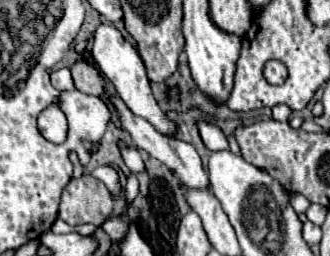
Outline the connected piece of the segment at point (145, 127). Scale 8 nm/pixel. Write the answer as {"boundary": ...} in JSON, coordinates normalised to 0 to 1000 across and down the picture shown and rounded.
{"boundary":[[[345,375],[345,383],[339,383],[339,414],[345,414],[352,438],[358,438],[358,461],[364,461],[370,500],[388,508],[394,531],[400,531],[400,547],[412,555],[412,578],[430,578],[430,586],[442,586],[455,609],[467,609],[467,617],[479,617],[485,633],[497,633],[497,641],[545,695],[545,711],[552,711],[558,727],[570,727],[570,734],[630,734],[630,727],[636,727],[630,688],[624,688],[624,672],[612,664],[606,609],[600,609],[600,594],[588,586],[582,563],[564,563],[564,555],[533,547],[533,539],[491,531],[485,516],[473,516],[455,477],[442,477],[436,461],[406,453],[406,445],[382,422],[382,406],[370,398],[364,375]]]}

